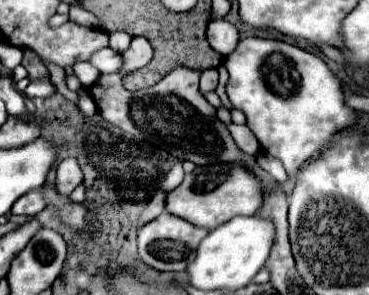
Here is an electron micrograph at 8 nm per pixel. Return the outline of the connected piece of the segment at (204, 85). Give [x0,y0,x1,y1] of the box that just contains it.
[201,69,219,93]

